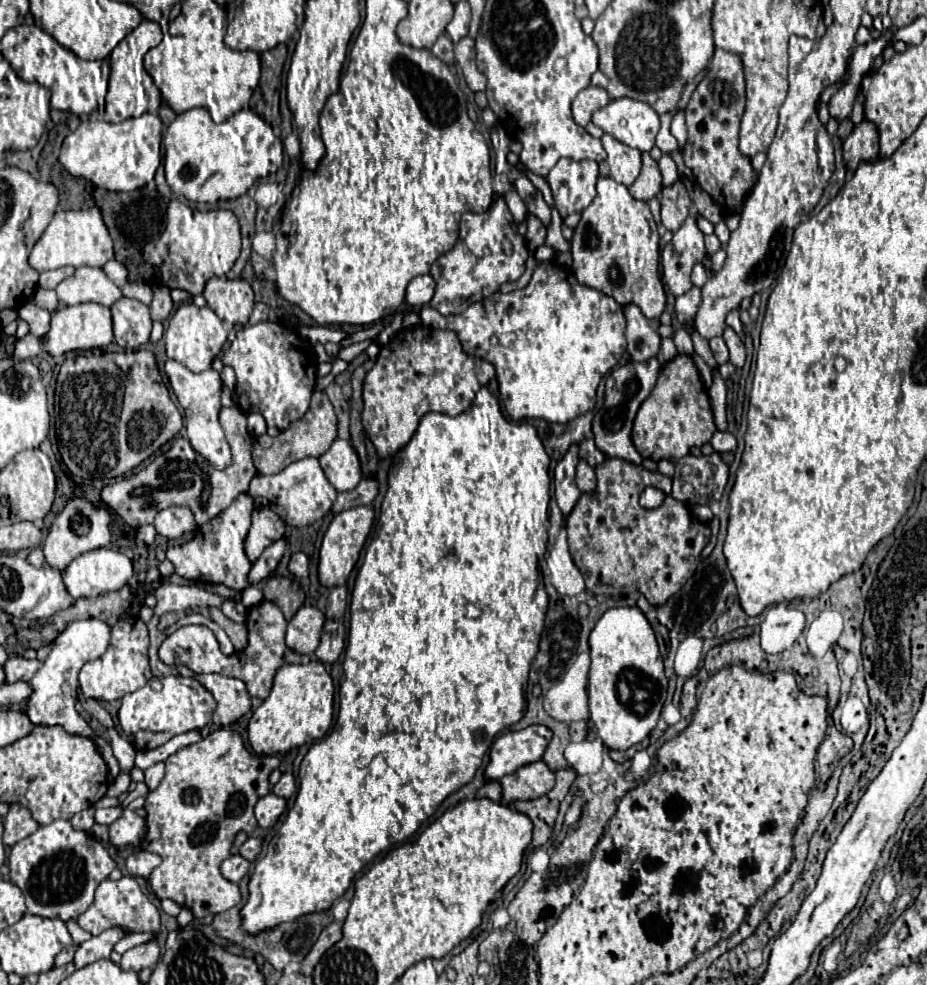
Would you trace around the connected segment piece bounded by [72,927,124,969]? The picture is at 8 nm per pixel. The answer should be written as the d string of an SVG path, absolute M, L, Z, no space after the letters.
M114 927L114 929L108 929L108 931L102 931L100 935L84 941L78 949L76 949L76 955L74 955L74 967L80 969L80 967L86 967L98 959L106 959L110 957L112 953L112 947L124 937L122 929Z

